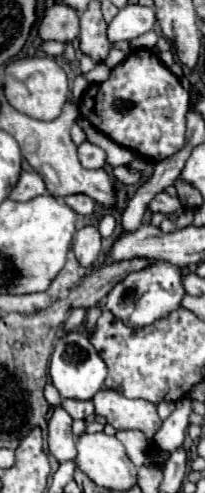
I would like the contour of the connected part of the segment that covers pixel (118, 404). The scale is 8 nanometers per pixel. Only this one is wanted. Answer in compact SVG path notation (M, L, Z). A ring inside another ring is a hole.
M100 390L94 396L96 414L104 416L116 430L140 430L152 442L154 430L162 424L156 406L146 400L130 400L114 390Z

